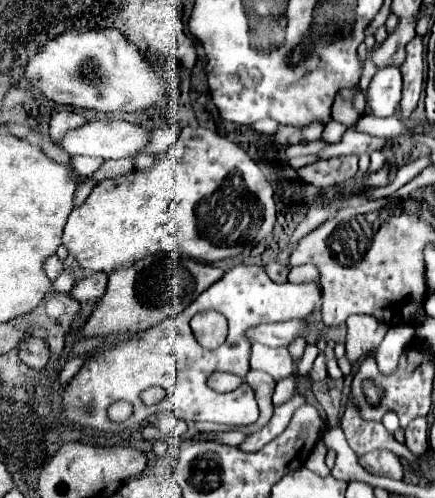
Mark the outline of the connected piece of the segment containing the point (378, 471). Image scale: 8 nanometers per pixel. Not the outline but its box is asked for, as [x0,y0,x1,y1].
[359,449,405,481]

